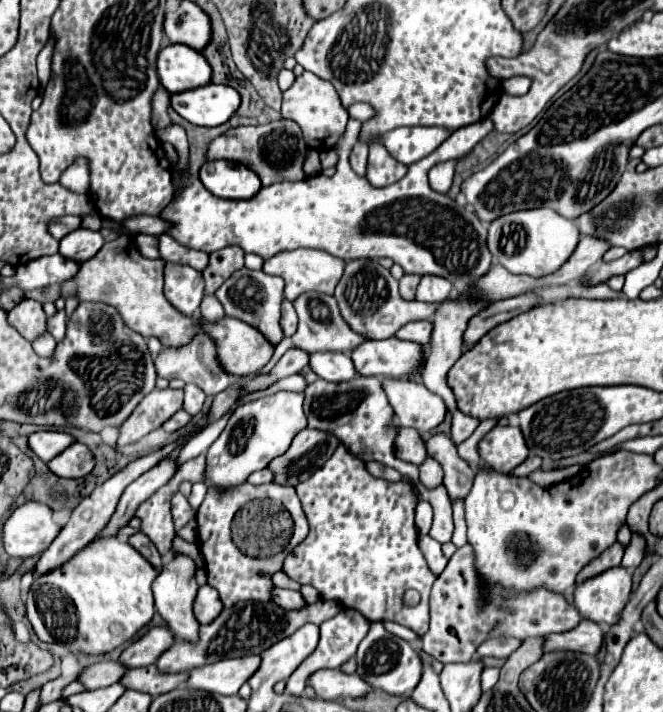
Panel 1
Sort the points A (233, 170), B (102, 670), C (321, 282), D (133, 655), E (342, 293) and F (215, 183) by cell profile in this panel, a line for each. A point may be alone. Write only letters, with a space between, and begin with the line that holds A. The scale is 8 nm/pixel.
A F
B
C
D
E

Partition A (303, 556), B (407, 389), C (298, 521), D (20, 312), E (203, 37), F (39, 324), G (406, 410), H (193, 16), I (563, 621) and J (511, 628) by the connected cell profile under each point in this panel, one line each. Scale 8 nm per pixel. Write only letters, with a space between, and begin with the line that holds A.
A
B G
C
D F
E H
I J

